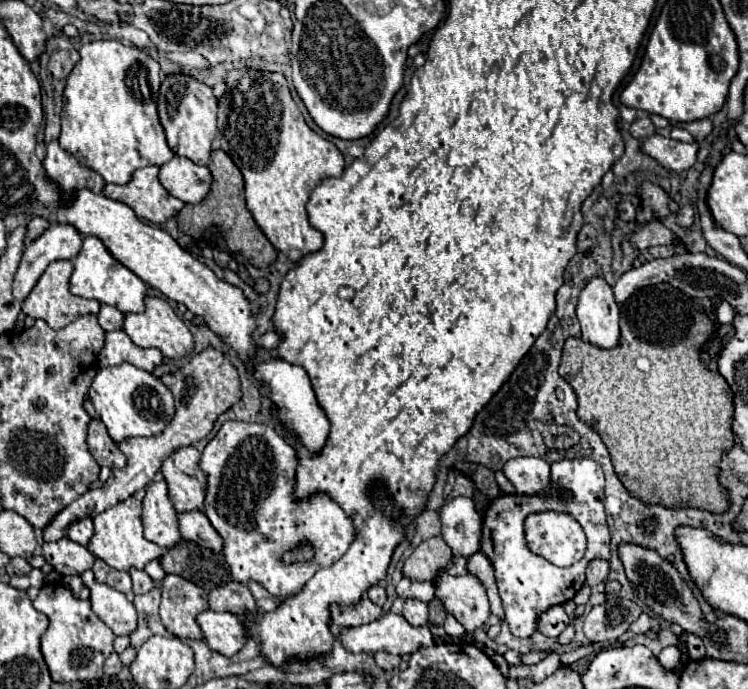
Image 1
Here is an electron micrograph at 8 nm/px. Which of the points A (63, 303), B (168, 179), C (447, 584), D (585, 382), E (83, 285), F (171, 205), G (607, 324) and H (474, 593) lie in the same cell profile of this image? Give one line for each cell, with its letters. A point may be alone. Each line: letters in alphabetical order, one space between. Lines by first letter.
A
B
C H
D
E
F
G

